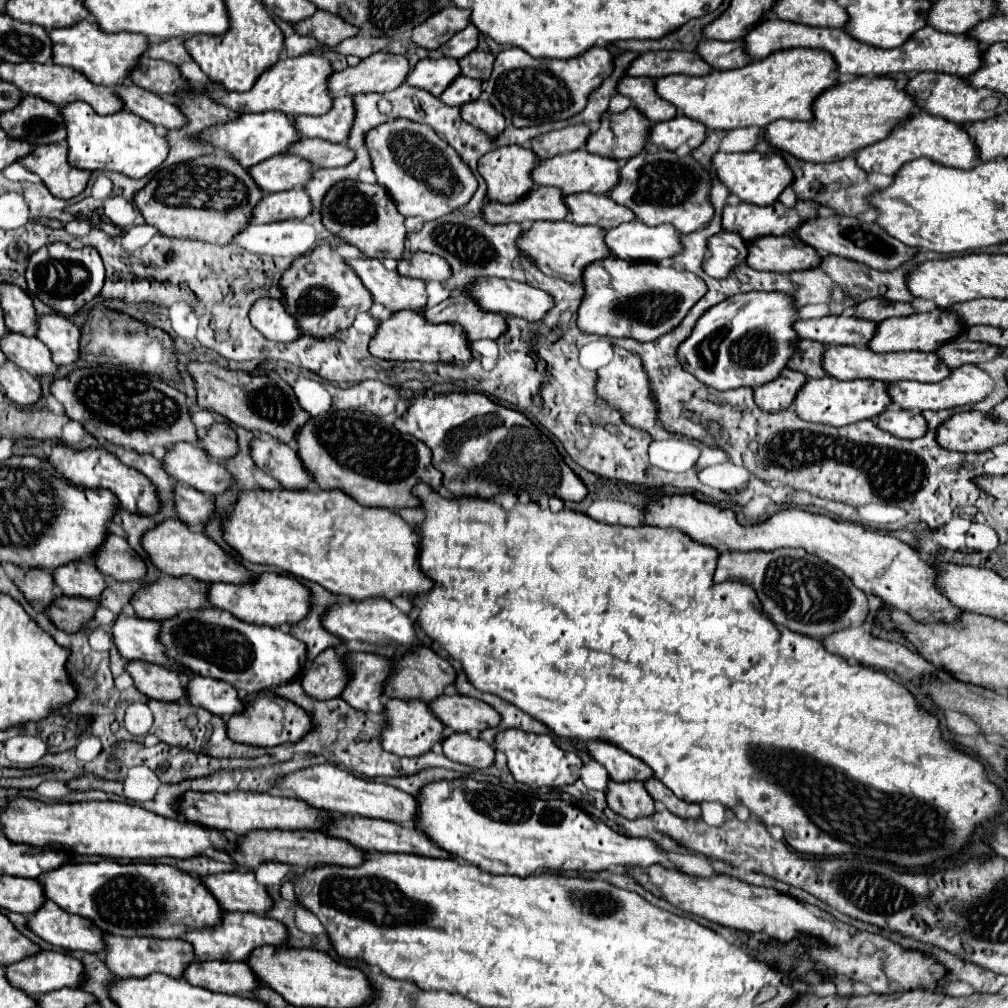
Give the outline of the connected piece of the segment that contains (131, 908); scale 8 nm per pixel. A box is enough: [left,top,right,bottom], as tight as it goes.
[39,860,221,938]

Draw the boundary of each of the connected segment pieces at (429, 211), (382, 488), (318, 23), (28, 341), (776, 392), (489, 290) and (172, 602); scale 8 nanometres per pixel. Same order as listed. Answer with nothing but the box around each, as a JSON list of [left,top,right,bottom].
[[367,118,477,222],[295,410,441,508],[293,10,359,48],[1,332,57,376],[755,368,807,412],[469,278,555,322],[131,576,211,620]]

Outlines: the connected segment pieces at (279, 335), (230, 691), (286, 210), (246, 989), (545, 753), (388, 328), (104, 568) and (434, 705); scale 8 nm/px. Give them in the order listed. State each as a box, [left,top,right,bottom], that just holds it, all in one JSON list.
[[249,298,305,342],[185,674,243,718],[251,190,311,224],[181,960,261,996],[493,728,581,788],[369,312,473,364],[93,532,145,582],[429,694,499,734]]

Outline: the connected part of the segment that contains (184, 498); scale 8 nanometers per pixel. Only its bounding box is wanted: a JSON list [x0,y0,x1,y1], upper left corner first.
[173,484,213,528]

